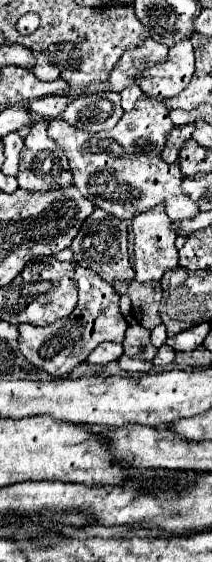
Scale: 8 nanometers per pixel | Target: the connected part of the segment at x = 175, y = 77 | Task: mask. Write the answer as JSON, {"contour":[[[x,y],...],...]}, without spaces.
{"contour":[[[181,39],[177,45],[169,49],[167,61],[143,69],[135,77],[135,83],[149,97],[155,99],[173,97],[181,93],[181,89],[185,89],[185,85],[189,83],[193,75],[193,63],[195,59],[193,59],[191,41]]]}

